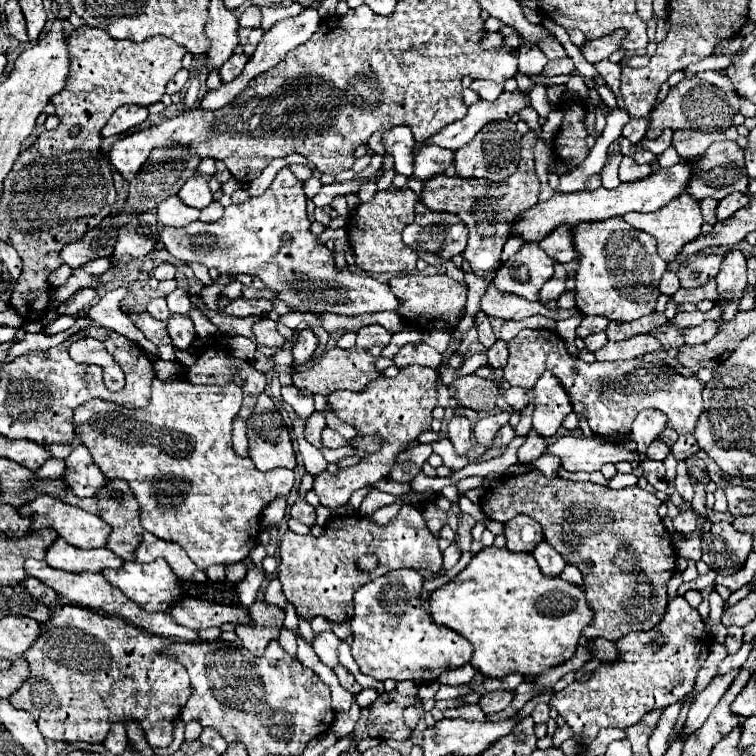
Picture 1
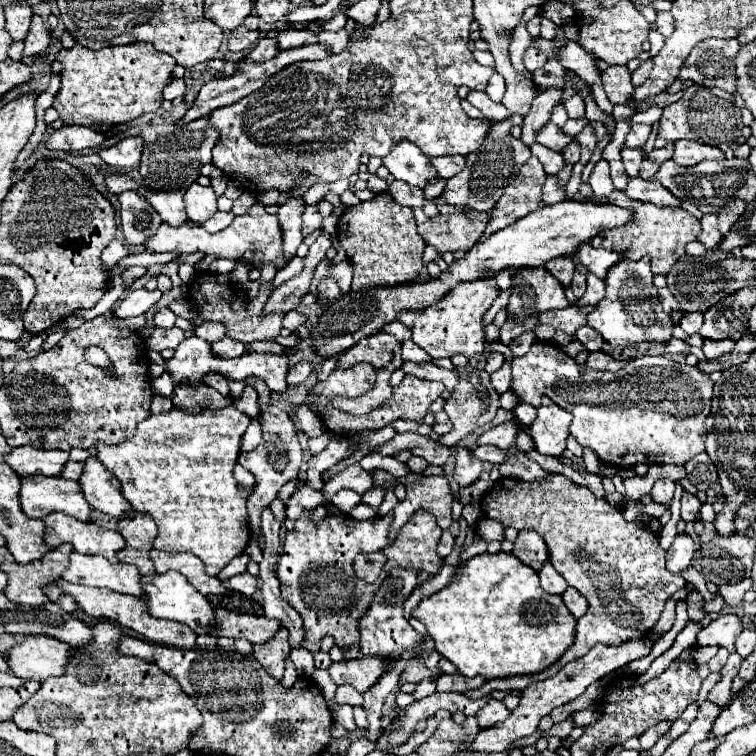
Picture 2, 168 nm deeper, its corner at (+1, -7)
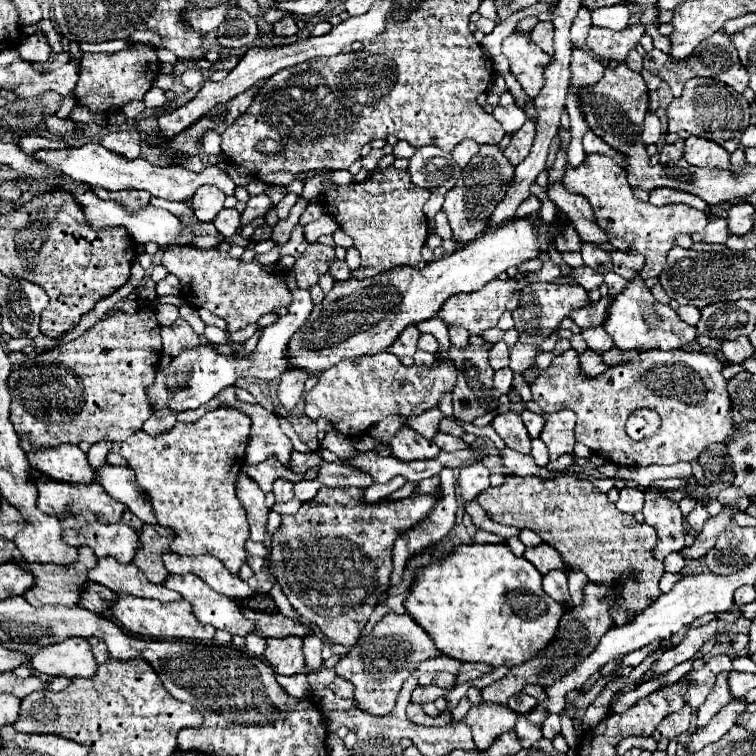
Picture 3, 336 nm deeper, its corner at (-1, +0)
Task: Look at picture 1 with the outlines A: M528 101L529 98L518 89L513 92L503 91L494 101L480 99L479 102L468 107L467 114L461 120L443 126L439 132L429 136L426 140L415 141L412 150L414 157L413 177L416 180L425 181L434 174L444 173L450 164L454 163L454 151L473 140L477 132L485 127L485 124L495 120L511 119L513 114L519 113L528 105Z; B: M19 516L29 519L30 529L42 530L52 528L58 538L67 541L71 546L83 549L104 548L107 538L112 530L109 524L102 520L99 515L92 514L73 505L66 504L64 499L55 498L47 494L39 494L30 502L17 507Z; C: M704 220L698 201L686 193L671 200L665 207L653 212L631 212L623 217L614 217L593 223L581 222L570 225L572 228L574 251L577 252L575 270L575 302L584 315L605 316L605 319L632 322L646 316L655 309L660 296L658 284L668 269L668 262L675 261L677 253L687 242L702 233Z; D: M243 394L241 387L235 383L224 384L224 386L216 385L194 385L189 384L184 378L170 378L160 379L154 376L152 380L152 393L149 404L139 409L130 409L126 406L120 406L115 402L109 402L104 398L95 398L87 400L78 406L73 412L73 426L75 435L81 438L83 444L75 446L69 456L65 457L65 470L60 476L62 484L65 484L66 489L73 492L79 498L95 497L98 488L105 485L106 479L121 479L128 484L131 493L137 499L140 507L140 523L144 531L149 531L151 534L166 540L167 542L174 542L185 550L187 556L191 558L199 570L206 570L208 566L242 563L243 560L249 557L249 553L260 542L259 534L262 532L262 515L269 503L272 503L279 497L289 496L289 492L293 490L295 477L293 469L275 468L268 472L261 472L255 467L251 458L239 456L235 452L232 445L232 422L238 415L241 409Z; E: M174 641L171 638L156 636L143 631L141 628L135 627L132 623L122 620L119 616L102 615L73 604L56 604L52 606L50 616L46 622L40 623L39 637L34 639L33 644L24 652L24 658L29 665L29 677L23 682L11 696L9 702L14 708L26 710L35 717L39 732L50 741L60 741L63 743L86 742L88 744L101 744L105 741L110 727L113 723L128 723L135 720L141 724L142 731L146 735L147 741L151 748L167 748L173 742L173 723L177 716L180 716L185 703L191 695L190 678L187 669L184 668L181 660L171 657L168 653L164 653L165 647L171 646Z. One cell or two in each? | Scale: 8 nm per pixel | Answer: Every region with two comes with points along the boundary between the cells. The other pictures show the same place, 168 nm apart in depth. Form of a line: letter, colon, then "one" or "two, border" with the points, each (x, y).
A: two, border (453, 151), (446, 147), (431, 144), (424, 146), (413, 156)
B: one
C: two, border (621, 217), (634, 227), (649, 233), (656, 243), (657, 252), (667, 263)
D: two, border (83, 443), (88, 449), (92, 462), (104, 475), (105, 479)
E: one

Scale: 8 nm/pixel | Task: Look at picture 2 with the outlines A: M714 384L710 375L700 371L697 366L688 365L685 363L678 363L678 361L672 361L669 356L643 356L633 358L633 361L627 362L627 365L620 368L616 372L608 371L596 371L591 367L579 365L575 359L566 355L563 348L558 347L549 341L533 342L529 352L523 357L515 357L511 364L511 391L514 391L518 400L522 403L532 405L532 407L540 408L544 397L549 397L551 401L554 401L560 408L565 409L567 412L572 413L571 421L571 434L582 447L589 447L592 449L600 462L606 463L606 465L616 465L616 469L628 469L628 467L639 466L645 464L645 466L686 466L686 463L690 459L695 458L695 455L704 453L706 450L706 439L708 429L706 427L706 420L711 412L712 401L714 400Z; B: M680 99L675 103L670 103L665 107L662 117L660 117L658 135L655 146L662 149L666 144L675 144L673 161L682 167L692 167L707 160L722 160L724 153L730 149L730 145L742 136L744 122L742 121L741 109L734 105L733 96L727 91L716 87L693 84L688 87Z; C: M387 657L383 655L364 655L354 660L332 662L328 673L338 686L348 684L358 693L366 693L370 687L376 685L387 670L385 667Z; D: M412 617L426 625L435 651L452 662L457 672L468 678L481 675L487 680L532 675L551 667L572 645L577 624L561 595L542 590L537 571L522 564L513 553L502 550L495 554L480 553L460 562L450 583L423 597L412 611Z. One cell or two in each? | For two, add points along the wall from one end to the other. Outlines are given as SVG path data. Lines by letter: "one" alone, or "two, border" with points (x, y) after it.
A: one
B: two, border (673, 142), (679, 139), (687, 139), (710, 144), (724, 152)
C: one
D: one

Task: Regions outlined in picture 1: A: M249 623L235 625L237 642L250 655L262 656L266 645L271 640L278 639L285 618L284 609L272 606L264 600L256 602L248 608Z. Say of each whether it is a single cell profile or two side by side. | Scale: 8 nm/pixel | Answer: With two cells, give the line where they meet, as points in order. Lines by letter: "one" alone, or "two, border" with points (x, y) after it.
A: one

